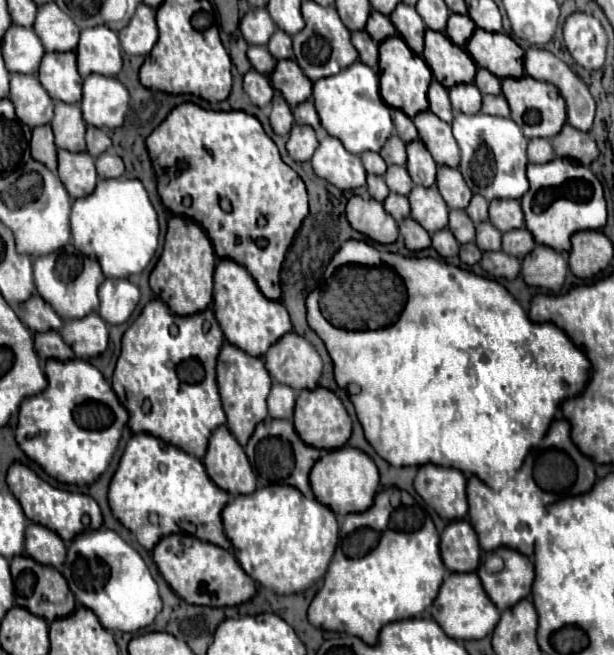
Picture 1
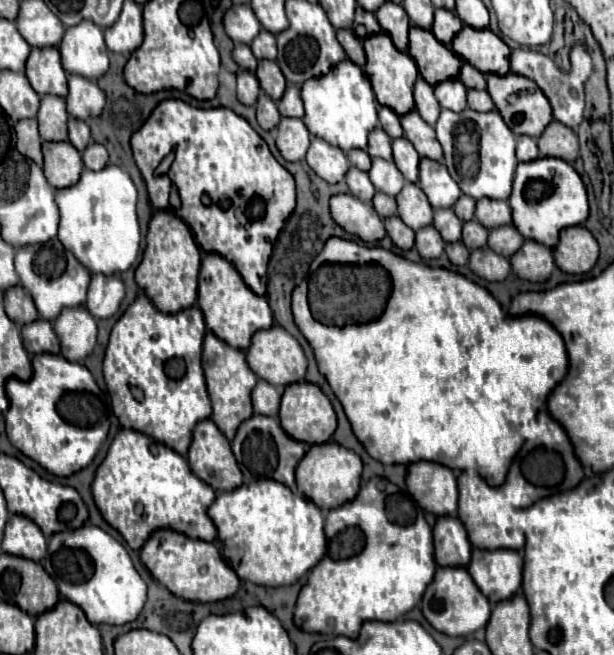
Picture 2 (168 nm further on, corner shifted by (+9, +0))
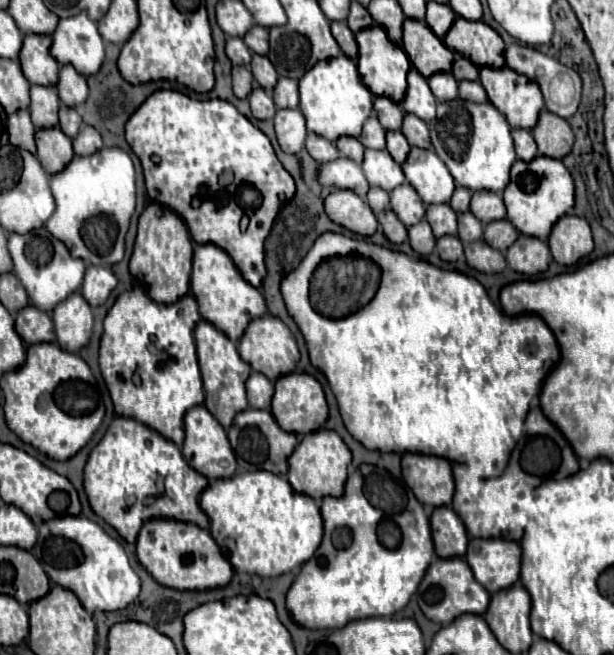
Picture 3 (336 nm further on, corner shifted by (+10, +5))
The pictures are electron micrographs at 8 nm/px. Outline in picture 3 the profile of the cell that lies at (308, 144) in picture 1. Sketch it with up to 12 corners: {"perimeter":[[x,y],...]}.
{"perimeter":[[279,109],[275,133],[285,153],[305,145],[305,117]]}

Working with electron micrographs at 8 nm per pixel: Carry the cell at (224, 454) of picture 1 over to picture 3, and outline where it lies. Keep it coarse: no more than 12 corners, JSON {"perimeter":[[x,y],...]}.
{"perimeter":[[205,405],[185,415],[185,461],[207,479],[235,475],[225,429]]}

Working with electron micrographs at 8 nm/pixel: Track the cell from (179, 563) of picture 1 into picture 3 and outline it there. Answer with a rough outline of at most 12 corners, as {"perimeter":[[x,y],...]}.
{"perimeter":[[147,521],[139,563],[179,591],[225,587],[233,567],[211,533]]}

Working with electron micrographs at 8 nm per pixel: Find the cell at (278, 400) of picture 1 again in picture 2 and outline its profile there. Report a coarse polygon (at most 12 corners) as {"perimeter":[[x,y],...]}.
{"perimeter":[[258,380],[252,390],[254,414],[278,416],[280,390]]}

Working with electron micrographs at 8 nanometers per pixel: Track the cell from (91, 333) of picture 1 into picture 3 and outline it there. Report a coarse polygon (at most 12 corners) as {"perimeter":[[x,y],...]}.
{"perimeter":[[81,293],[55,307],[57,343],[77,353],[91,339],[93,315]]}

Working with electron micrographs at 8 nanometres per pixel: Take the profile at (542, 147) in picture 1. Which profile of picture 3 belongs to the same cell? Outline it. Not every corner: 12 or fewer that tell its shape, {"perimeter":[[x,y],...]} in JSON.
{"perimeter":[[513,129],[517,157],[537,157],[537,145],[527,129]]}

